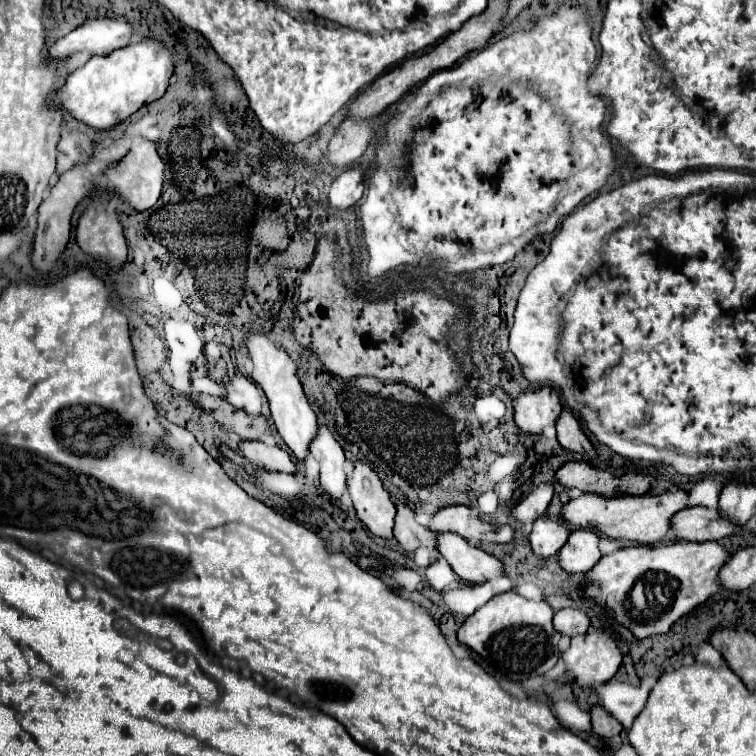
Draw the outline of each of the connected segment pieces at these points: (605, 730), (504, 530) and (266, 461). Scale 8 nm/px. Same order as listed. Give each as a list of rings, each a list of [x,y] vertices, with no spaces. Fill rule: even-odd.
[[[594,706],[590,712],[592,712],[592,730],[598,736],[612,738],[622,732],[622,724],[612,714],[608,714],[602,706]]]
[[[448,506],[438,510],[434,514],[430,528],[434,532],[456,532],[474,544],[480,544],[484,540],[512,542],[514,538],[514,530],[508,524],[498,526],[498,524],[484,522],[482,518],[472,516],[470,506]]]
[[[240,442],[240,450],[252,464],[256,464],[262,470],[286,474],[296,472],[296,464],[292,462],[290,454],[278,446],[266,442]]]

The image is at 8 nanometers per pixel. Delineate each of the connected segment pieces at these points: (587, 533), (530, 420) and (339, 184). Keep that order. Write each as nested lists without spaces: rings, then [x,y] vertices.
[[[574,530],[560,550],[560,566],[570,572],[588,572],[600,558],[598,534],[592,530]]]
[[[540,386],[514,398],[514,422],[528,434],[542,434],[542,428],[554,424],[560,412],[560,394],[552,386]]]
[[[354,166],[334,178],[330,186],[330,206],[332,208],[344,210],[344,208],[354,206],[362,198],[364,172],[366,172],[366,166]]]

